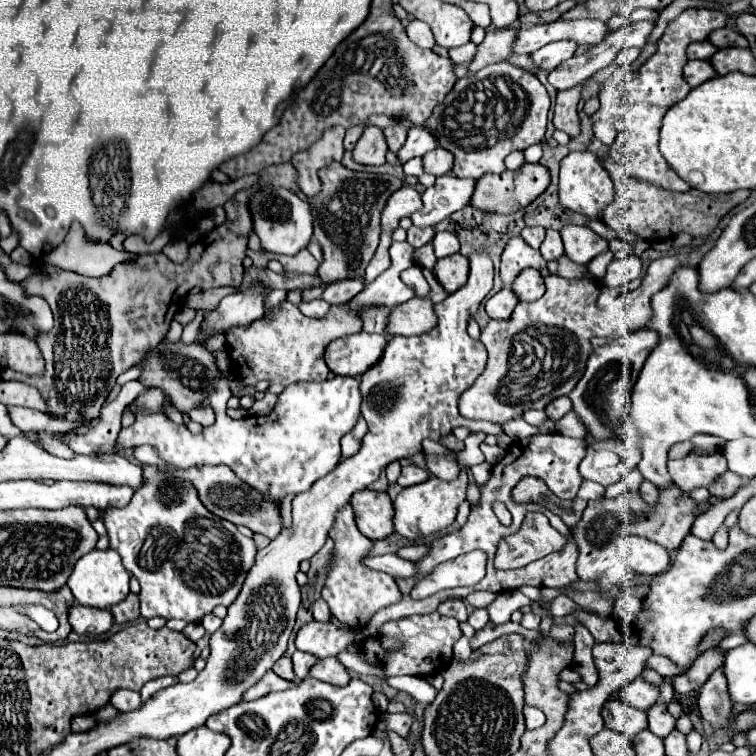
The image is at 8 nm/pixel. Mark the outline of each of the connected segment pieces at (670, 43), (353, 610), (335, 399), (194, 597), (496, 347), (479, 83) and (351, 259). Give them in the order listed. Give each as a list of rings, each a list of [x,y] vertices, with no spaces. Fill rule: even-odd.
[[[688,8],[678,18],[674,18],[662,38],[658,40],[658,50],[639,68],[638,76],[632,84],[626,84],[624,100],[616,102],[610,112],[610,122],[616,128],[616,142],[610,146],[610,158],[620,162],[632,176],[658,184],[666,190],[688,192],[690,186],[666,164],[658,150],[658,132],[664,114],[690,92],[688,82],[682,76],[686,64],[686,48],[692,42],[706,40],[712,30],[724,28],[728,24],[728,14],[720,8]]]
[[[350,504],[348,508],[342,508],[336,514],[330,538],[334,540],[336,548],[334,548],[334,560],[332,560],[330,574],[322,590],[322,598],[330,606],[330,612],[334,618],[338,618],[350,628],[364,628],[368,624],[368,616],[374,616],[380,608],[400,602],[402,594],[396,582],[392,580],[392,576],[378,572],[378,570],[370,570],[362,564],[364,554],[368,554],[372,542],[364,534],[360,534],[360,530],[356,528],[356,520],[354,520],[354,512]]]
[[[220,374],[220,380],[216,382],[216,388],[212,396],[208,398],[210,406],[216,412],[216,422],[208,428],[204,428],[200,434],[192,434],[184,424],[174,424],[168,416],[162,412],[140,412],[136,416],[136,422],[130,428],[122,428],[116,446],[118,448],[136,448],[142,444],[150,444],[158,450],[160,458],[176,468],[190,468],[198,464],[226,464],[230,470],[242,478],[252,488],[258,488],[264,496],[270,496],[272,500],[282,500],[286,494],[300,494],[308,490],[318,478],[326,476],[336,468],[336,464],[342,460],[340,454],[340,438],[350,432],[360,416],[360,380],[348,378],[348,376],[334,376],[324,382],[300,382],[288,386],[276,404],[276,408],[268,416],[246,416],[240,420],[232,420],[226,414],[226,402],[228,402],[228,380],[226,374]]]
[[[154,472],[152,502],[150,502],[150,498],[144,496],[144,494],[134,494],[134,496],[132,496],[132,502],[130,502],[124,510],[104,510],[104,512],[102,512],[102,522],[104,522],[106,530],[108,530],[110,548],[114,548],[114,550],[122,556],[122,562],[124,562],[126,570],[128,570],[128,572],[140,582],[140,586],[142,586],[142,592],[140,592],[140,614],[142,614],[146,620],[148,620],[148,618],[154,618],[154,616],[164,616],[164,618],[168,618],[168,620],[170,620],[170,618],[182,618],[182,620],[186,620],[186,622],[194,622],[194,624],[196,624],[196,622],[200,622],[200,618],[202,618],[204,614],[212,612],[218,604],[230,606],[230,604],[236,600],[236,596],[238,596],[238,592],[240,592],[240,588],[242,588],[242,584],[244,584],[244,580],[246,580],[246,574],[248,574],[248,570],[250,570],[252,564],[254,564],[256,544],[254,544],[252,538],[242,536],[242,534],[238,532],[238,528],[236,528],[232,522],[222,520],[222,518],[218,518],[218,516],[212,516],[212,512],[208,512],[208,508],[204,508],[204,504],[200,502],[198,492],[196,492],[196,488],[192,488],[192,484],[188,484],[186,480],[184,480],[184,482],[182,482],[182,480],[176,480],[176,478],[170,478],[170,480],[174,480],[174,488],[168,486],[168,482],[162,478],[162,474]]]
[[[546,276],[546,294],[536,300],[536,302],[520,302],[514,310],[514,314],[508,318],[508,320],[490,320],[488,326],[482,330],[482,344],[486,346],[488,350],[488,364],[484,368],[484,372],[478,376],[478,380],[466,390],[462,392],[460,396],[460,414],[464,418],[472,418],[472,420],[488,420],[488,422],[506,422],[506,420],[512,420],[512,418],[520,418],[524,414],[524,404],[528,404],[528,410],[544,410],[552,400],[560,398],[560,396],[566,396],[572,392],[572,388],[578,384],[580,376],[584,374],[584,368],[586,368],[586,360],[588,356],[592,354],[592,344],[590,344],[590,338],[592,336],[608,336],[608,326],[602,318],[602,310],[596,306],[596,300],[598,300],[598,294],[600,294],[600,288],[596,284],[592,284],[590,280],[566,280],[566,278],[560,278],[560,276]]]
[[[508,60],[490,64],[476,74],[458,80],[444,98],[444,104],[436,106],[436,112],[422,124],[438,140],[438,146],[454,154],[452,172],[458,178],[480,178],[484,174],[500,174],[506,170],[504,158],[514,150],[526,150],[532,144],[540,144],[546,132],[546,120],[550,110],[550,96],[536,74],[510,64]]]
[[[340,162],[320,170],[322,190],[308,198],[314,216],[314,236],[322,246],[324,262],[318,268],[322,282],[362,278],[380,242],[380,212],[392,192],[402,188],[402,180],[390,174],[354,172]]]

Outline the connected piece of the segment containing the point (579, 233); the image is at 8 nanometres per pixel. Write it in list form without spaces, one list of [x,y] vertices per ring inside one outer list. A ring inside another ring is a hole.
[[[564,226],[560,230],[564,254],[576,264],[588,264],[594,256],[608,250],[608,242],[586,226]]]

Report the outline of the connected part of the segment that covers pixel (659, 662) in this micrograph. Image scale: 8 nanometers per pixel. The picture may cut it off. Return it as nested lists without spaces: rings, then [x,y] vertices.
[[[658,654],[650,656],[650,660],[646,662],[646,666],[654,668],[654,670],[656,670],[660,676],[664,676],[664,678],[672,678],[672,676],[684,674],[684,668],[680,668],[678,664],[674,664],[670,658],[666,658],[666,656],[658,656]]]

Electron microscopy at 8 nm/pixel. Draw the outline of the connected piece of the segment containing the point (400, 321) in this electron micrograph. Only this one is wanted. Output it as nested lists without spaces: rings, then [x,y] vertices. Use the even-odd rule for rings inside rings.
[[[412,298],[392,310],[386,324],[390,336],[420,336],[436,326],[436,314],[430,298]]]

